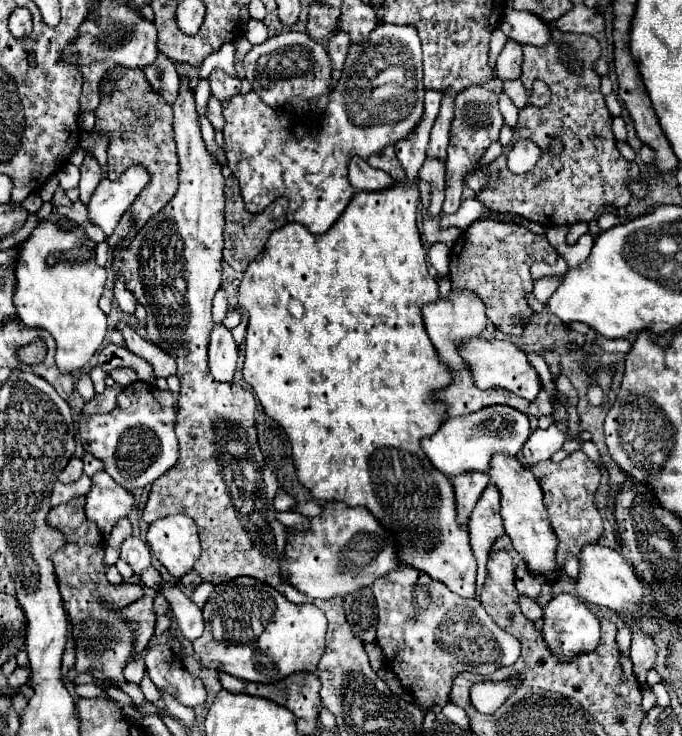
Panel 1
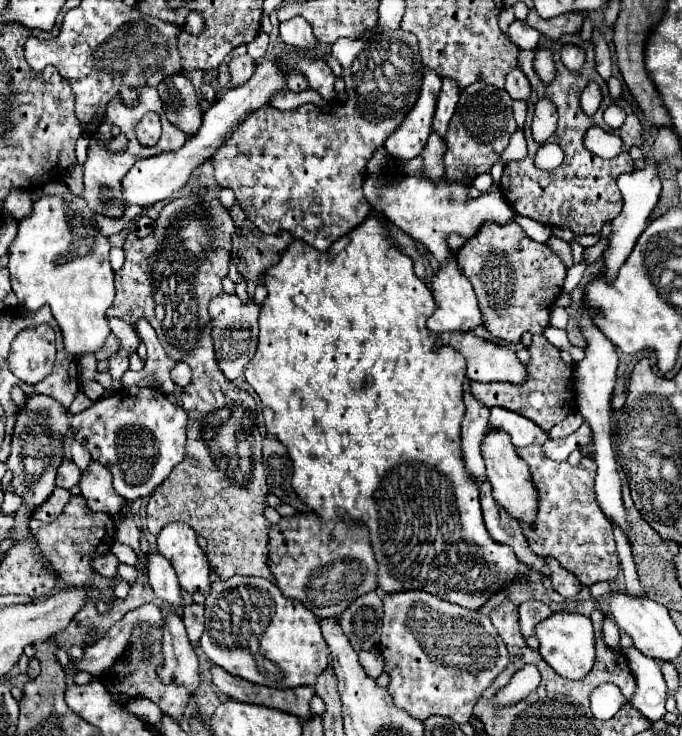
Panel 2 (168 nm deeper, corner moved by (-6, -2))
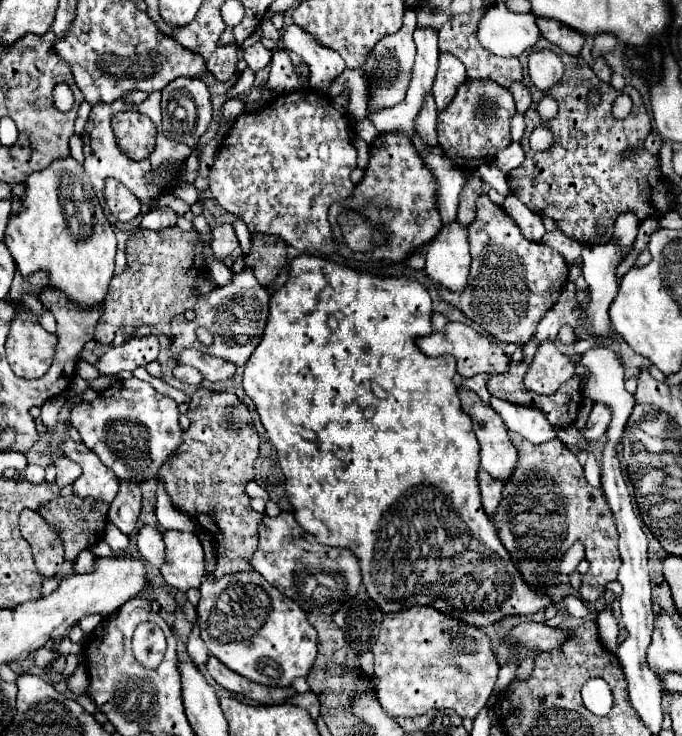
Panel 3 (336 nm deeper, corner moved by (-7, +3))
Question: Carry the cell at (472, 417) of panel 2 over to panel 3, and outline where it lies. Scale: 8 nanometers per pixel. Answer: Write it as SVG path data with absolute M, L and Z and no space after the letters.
M476 375L476 377L470 377L470 379L460 379L460 387L476 391L480 397L492 397L486 389L488 379L490 379L490 375Z

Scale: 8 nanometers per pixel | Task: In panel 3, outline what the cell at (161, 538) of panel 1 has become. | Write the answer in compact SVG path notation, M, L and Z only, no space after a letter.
M164 531L162 537L166 543L166 563L160 571L164 581L178 591L200 587L206 573L206 561L196 533Z

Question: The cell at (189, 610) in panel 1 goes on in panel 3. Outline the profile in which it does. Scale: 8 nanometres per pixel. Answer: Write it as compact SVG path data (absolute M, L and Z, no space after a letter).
M144 525L138 531L138 551L142 553L142 557L148 561L148 565L156 571L160 571L160 567L164 565L164 541L162 541L162 533L156 527L148 527Z

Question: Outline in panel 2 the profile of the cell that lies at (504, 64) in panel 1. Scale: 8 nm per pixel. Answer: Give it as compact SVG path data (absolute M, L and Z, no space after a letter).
M515 68L511 70L511 74L507 74L507 82L505 82L505 90L513 100L527 100L531 90L529 90L529 80L525 78L525 74Z

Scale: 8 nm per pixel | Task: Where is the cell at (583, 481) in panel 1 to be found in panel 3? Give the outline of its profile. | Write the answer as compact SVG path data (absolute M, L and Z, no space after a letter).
M510 431L510 441L518 449L520 459L510 481L504 485L504 499L494 521L502 543L530 585L548 587L554 583L554 563L568 547L580 541L590 563L580 595L594 603L604 593L606 583L616 579L622 563L616 525L604 495L586 481L584 467L560 439L534 445Z

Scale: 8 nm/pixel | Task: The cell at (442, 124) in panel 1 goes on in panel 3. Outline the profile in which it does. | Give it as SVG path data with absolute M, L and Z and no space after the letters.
M448 55L448 59L450 59L450 69L438 69L438 75L436 75L436 81L432 87L432 95L436 99L438 111L444 111L446 105L450 105L452 97L456 95L458 85L462 85L466 81L464 65L458 59L454 59L452 55Z

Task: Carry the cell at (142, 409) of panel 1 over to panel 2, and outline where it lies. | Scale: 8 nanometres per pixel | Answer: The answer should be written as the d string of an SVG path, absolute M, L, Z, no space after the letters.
M151 386L121 388L91 408L71 418L73 438L81 442L93 460L101 462L113 474L113 488L119 496L133 502L151 496L153 490L183 460L187 414L181 406L169 402L165 394Z

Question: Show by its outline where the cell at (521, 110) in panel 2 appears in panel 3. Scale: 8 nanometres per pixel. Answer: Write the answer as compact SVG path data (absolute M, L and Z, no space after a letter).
M516 113L516 115L512 117L512 127L510 127L512 141L520 141L520 139L522 139L522 135L524 135L524 129L526 129L524 115L522 115L522 113Z

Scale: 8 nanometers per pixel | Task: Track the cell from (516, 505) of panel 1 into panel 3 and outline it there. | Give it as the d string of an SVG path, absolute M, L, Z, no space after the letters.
M458 389L460 391L460 401L462 401L462 409L470 415L472 425L474 425L474 433L478 437L480 443L480 467L492 475L492 479L504 483L508 481L508 477L512 477L512 469L516 469L516 461L518 461L518 453L516 447L512 445L512 441L508 439L508 429L502 421L502 417L484 401L480 401L480 397L476 397L476 393L466 391L466 389Z

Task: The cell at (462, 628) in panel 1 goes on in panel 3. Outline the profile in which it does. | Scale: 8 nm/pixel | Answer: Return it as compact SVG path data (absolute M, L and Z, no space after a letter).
M414 605L400 613L384 613L380 635L372 647L378 675L376 695L390 717L412 719L430 709L454 709L462 719L474 719L486 707L500 665L490 637L476 625L464 625L432 605Z

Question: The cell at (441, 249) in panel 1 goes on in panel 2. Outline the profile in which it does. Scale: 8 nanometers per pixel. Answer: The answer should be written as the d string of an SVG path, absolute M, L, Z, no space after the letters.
M421 171L389 180L383 176L369 176L363 182L363 192L375 210L381 210L397 228L431 250L439 262L447 262L451 254L445 242L447 234L457 232L465 238L471 238L471 234L475 234L483 222L507 224L515 216L501 192L483 192L473 198L467 186L459 182L449 184L445 176L435 184Z

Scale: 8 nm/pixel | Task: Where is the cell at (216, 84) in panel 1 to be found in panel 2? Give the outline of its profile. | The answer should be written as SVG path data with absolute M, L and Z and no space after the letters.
M249 54L233 58L229 64L229 70L231 70L231 82L235 86L241 86L251 78L251 74L255 70L255 60Z

